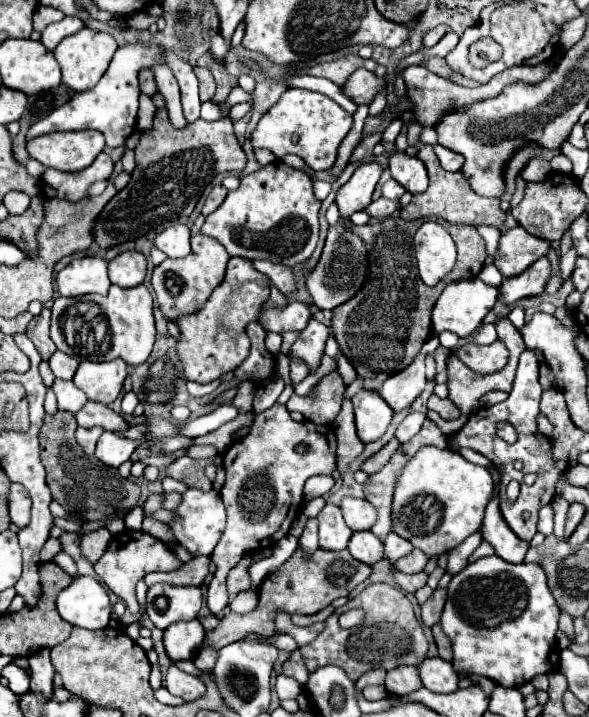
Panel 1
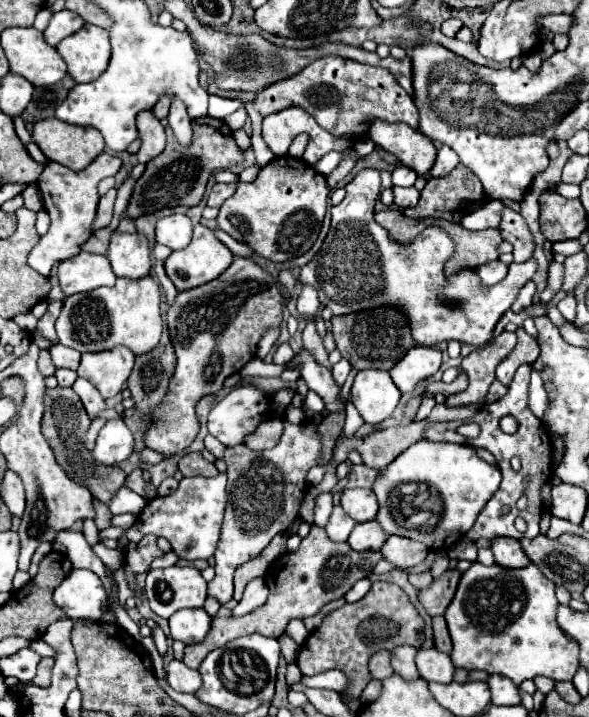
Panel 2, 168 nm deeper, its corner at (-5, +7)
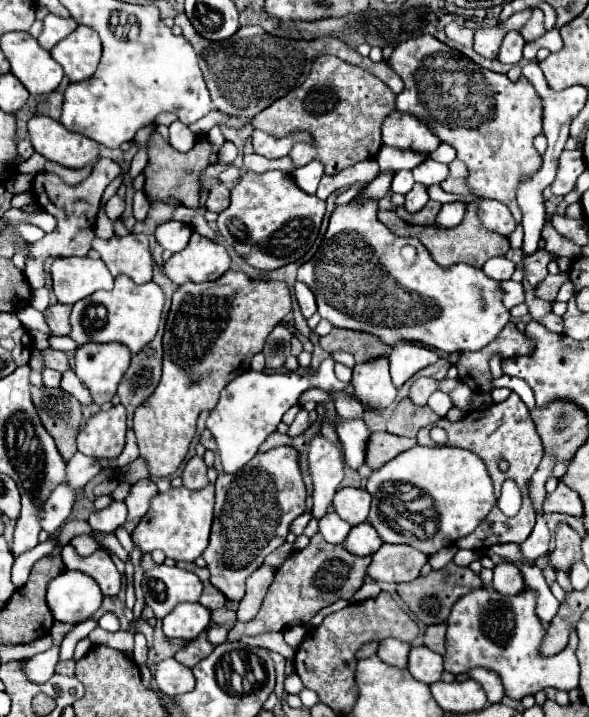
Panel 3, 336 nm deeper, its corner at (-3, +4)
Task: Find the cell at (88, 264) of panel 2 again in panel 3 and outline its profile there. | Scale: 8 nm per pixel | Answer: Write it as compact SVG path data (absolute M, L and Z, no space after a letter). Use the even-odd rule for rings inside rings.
M89 256L55 258L51 264L53 292L61 304L75 304L97 290L113 290L113 276L103 260Z

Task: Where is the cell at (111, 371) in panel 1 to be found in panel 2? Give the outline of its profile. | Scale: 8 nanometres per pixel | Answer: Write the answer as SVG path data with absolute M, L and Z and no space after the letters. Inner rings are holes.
M115 347L103 353L83 353L77 375L87 379L103 399L109 399L123 391L133 369L133 359L135 355L131 355L127 347Z

